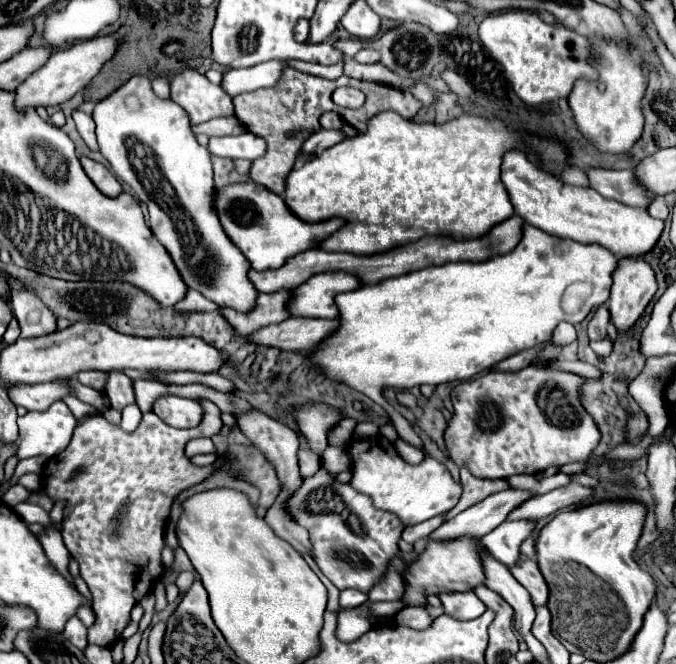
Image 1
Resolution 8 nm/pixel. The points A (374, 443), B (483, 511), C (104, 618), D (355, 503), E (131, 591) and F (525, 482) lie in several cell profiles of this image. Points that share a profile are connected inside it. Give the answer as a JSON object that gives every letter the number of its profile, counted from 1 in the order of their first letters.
{"A":1,"B":2,"C":3,"D":4,"E":3,"F":5}

